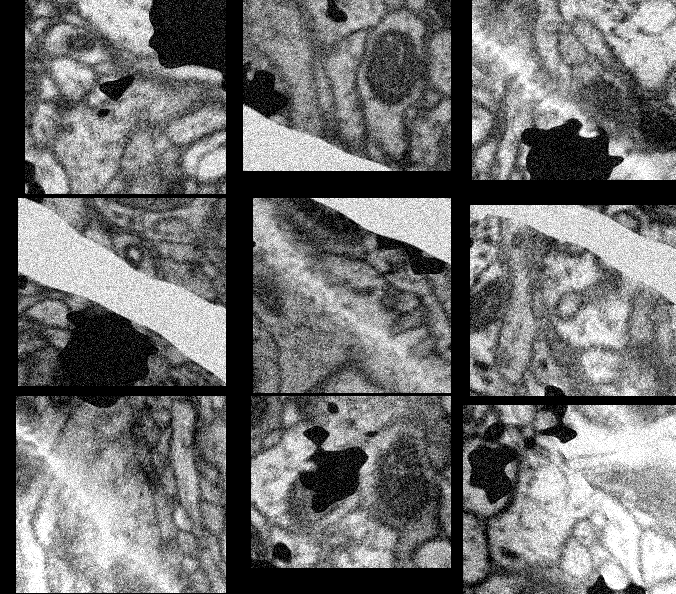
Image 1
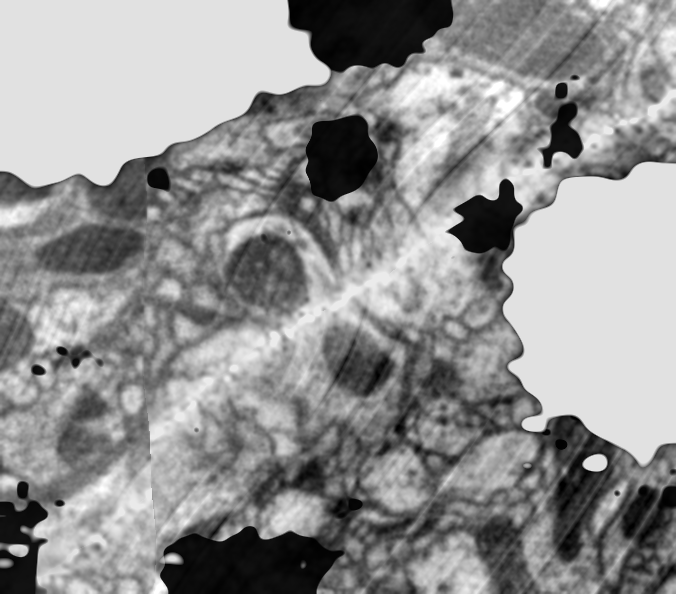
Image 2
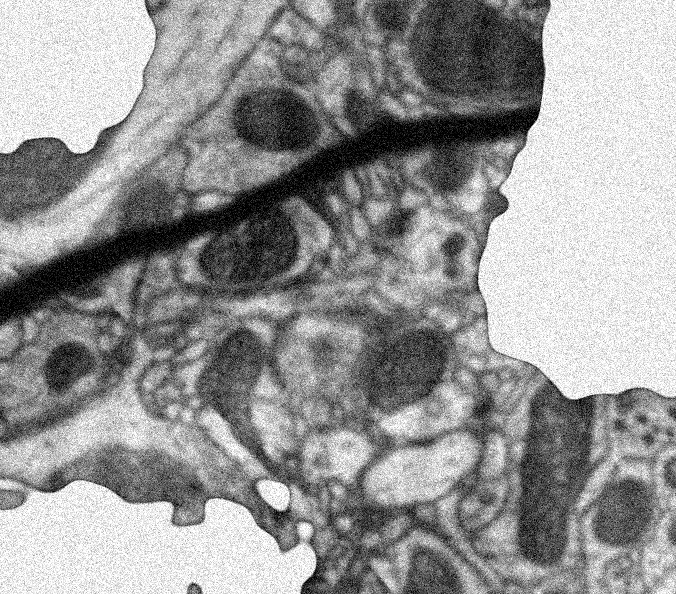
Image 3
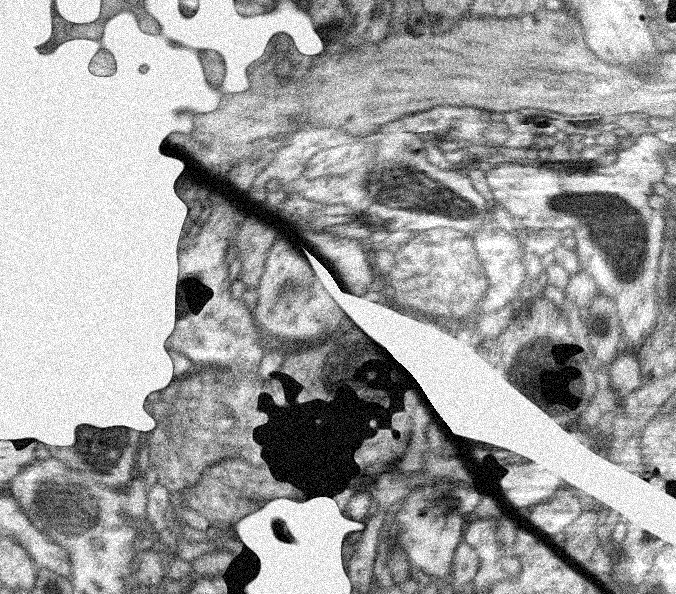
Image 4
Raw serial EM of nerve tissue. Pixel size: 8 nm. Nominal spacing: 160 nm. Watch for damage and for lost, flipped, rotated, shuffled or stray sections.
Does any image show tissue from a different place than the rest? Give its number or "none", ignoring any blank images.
1

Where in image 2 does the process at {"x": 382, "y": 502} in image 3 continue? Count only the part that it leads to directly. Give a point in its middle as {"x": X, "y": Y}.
{"x": 493, "y": 466}

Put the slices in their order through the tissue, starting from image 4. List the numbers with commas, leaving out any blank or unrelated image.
4, 2, 3

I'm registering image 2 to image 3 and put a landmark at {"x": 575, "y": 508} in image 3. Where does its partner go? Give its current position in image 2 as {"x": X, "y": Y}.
{"x": 598, "y": 514}

